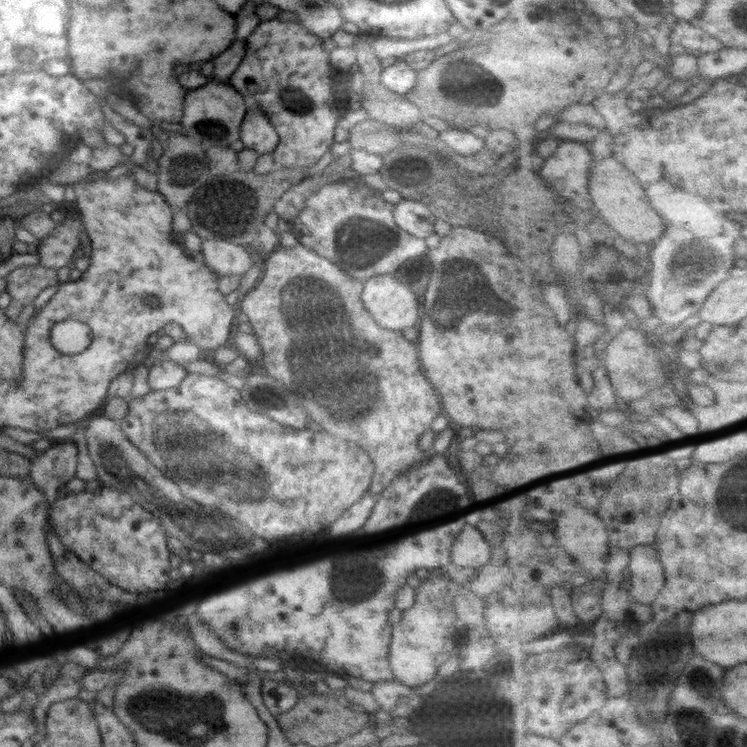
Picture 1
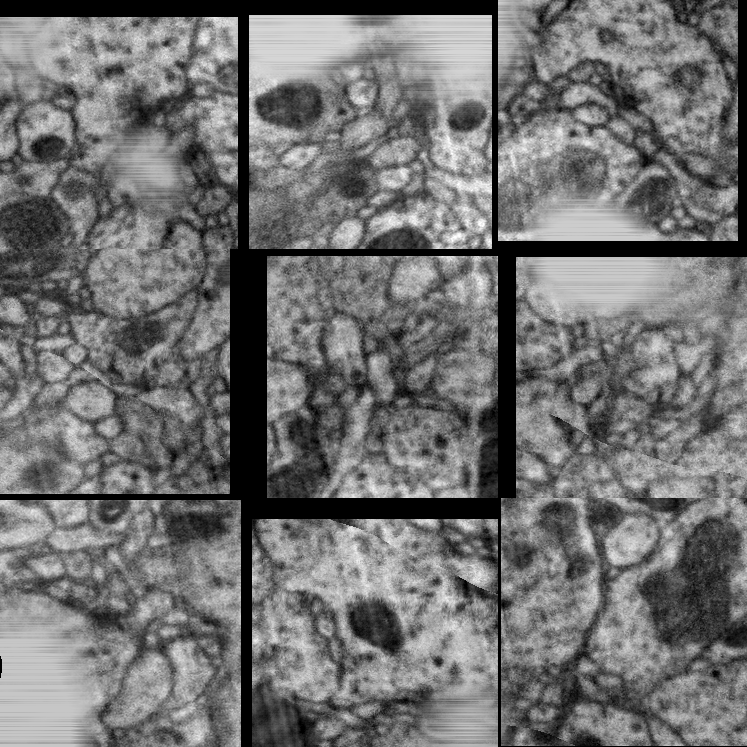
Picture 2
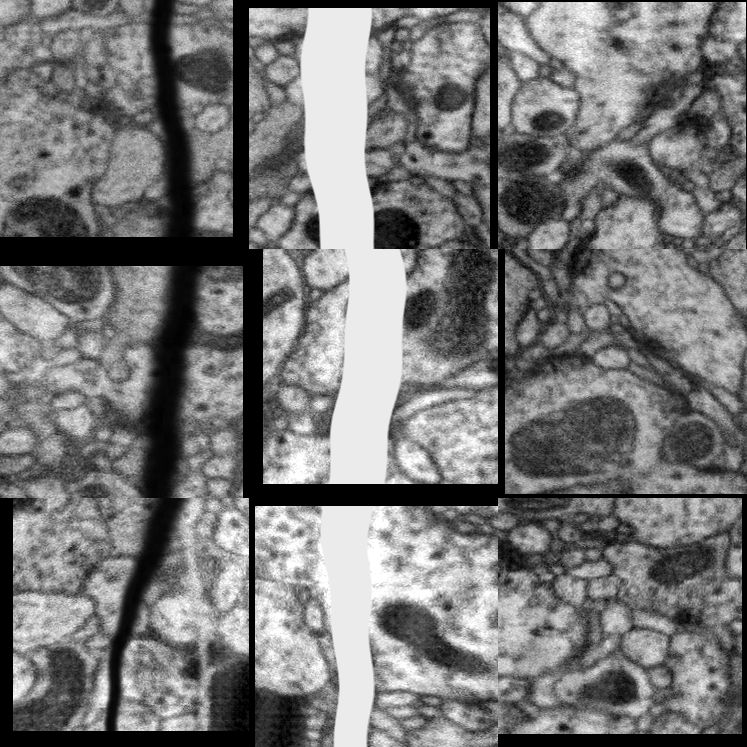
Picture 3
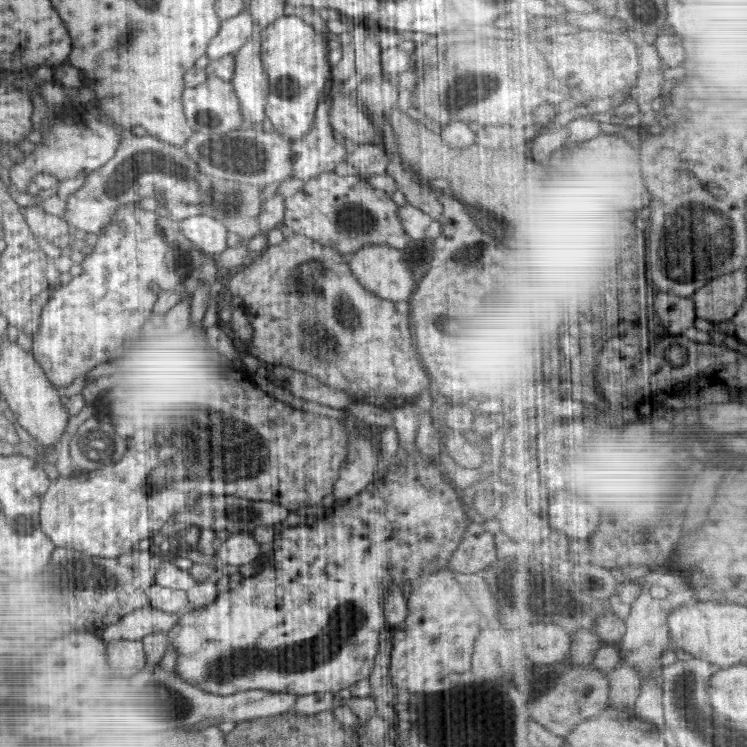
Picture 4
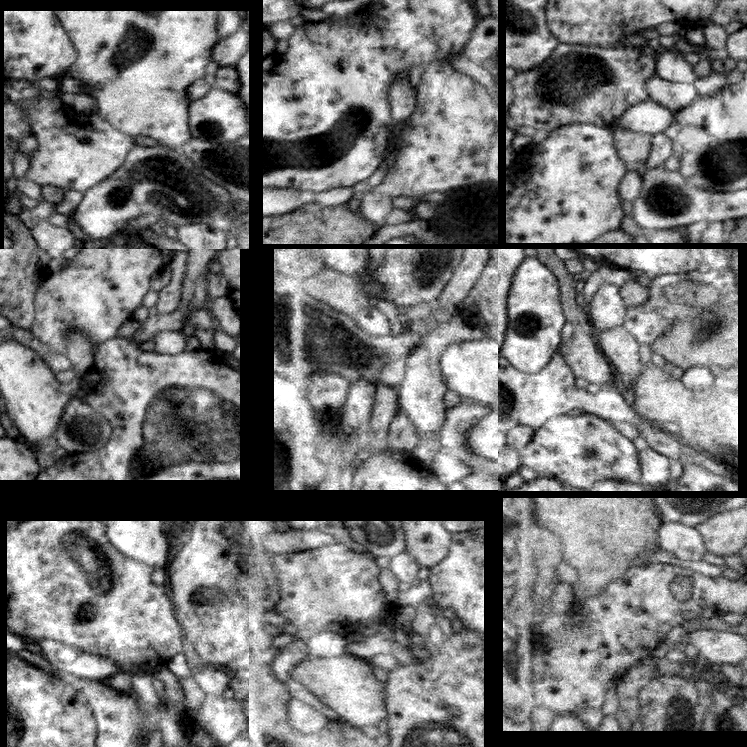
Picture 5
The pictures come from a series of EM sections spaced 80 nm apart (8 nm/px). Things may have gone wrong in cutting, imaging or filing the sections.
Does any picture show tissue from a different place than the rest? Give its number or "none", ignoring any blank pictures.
none

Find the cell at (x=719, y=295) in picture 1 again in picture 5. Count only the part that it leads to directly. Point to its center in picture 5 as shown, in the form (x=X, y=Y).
(x=727, y=533)

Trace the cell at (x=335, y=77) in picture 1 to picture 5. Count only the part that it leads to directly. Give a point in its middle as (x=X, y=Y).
(x=536, y=319)

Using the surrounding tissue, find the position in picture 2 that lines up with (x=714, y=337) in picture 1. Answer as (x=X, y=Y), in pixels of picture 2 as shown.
(x=572, y=334)

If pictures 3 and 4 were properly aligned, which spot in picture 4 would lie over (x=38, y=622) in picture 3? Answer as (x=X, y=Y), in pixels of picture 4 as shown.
(x=717, y=637)

